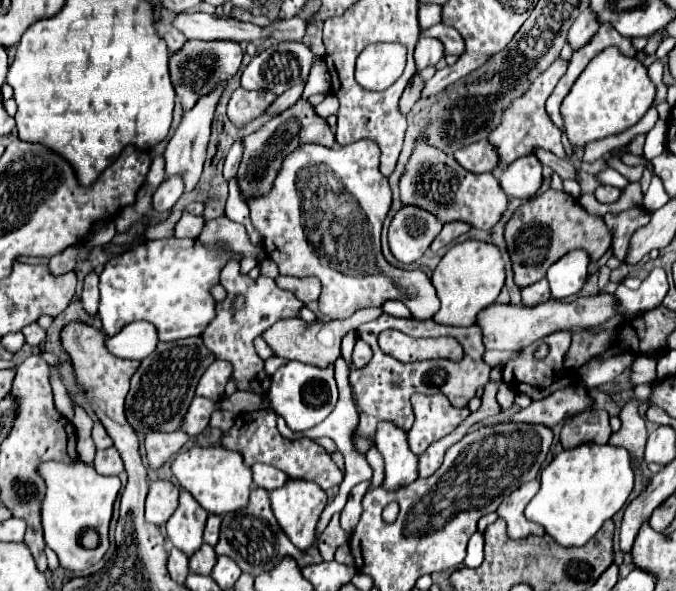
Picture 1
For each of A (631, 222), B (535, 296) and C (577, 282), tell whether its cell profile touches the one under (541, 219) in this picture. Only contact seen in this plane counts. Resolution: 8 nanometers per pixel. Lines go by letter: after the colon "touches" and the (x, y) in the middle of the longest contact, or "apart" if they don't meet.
A: touches (608, 230)
B: touches (533, 282)
C: touches (564, 255)

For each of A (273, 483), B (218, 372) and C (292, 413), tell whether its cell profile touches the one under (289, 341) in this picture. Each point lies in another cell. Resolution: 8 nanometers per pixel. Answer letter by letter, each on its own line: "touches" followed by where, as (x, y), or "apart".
A: apart
B: apart
C: touches (311, 364)

